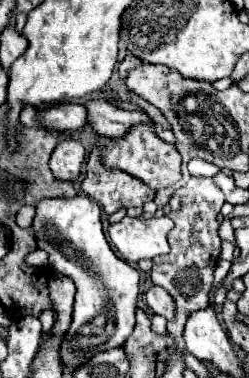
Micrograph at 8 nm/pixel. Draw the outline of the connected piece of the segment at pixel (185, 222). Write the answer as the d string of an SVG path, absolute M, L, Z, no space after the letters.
M192 177L184 187L180 187L170 199L168 217L174 221L174 229L168 233L170 253L152 259L150 279L154 285L164 287L176 303L176 317L168 323L168 331L176 337L176 347L184 351L180 339L180 317L204 309L210 305L210 291L214 287L214 267L220 259L220 235L218 235L218 215L224 205L224 193L214 185L212 179Z

